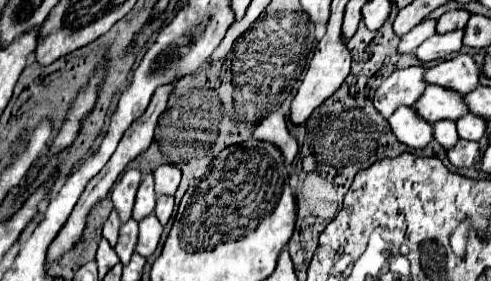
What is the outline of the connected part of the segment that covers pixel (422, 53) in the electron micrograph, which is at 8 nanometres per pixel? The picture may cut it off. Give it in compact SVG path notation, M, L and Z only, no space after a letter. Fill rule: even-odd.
M453 30L451 34L435 34L427 38L417 50L417 58L421 62L431 62L431 60L443 60L445 56L459 52L463 48L463 30Z

